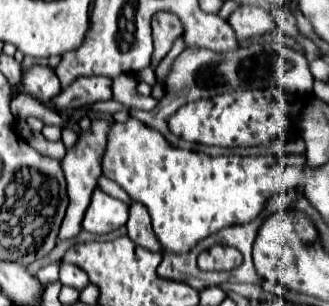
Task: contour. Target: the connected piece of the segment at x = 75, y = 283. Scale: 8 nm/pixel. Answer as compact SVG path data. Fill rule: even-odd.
M62 262L62 264L60 264L60 282L66 284L66 286L72 286L72 288L82 290L90 280L88 280L88 276L84 274L84 270L80 270L78 266Z

